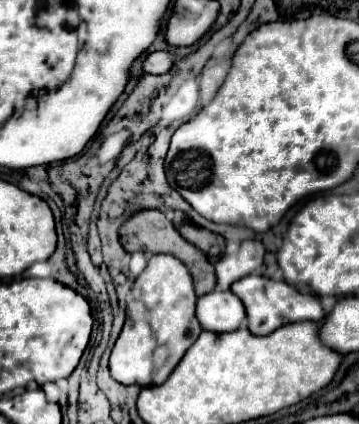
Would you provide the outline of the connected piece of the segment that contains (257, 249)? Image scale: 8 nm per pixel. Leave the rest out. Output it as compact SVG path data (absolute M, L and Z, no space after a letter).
M247 240L241 244L237 254L227 254L215 264L217 274L217 290L229 290L237 278L255 272L263 262L265 248L261 242Z

